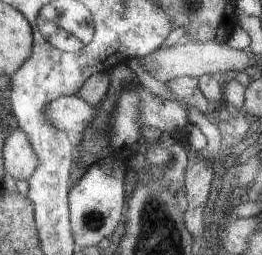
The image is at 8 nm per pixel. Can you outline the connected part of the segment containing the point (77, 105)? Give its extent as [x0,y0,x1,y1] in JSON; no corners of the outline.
[45,95,95,137]

